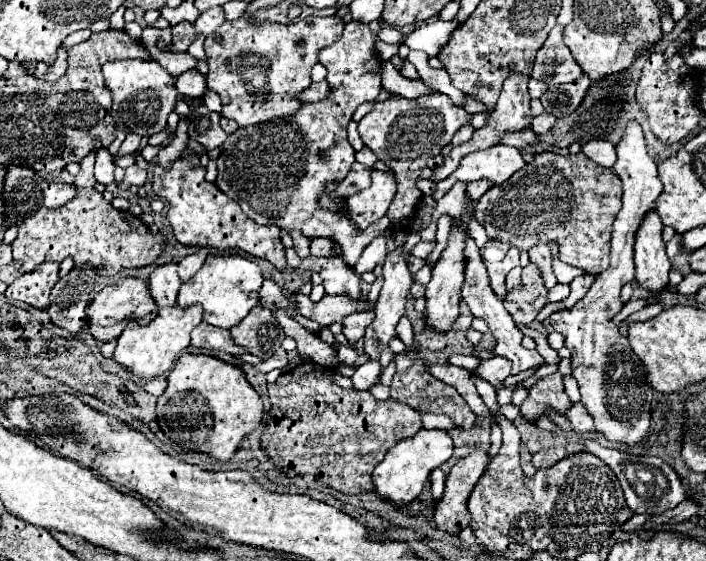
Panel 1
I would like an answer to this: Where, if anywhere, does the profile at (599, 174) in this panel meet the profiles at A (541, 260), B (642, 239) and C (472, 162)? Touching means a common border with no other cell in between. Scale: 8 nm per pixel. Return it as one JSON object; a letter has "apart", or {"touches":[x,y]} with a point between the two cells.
{"A":{"touches":[537,244]},"B":"apart","C":{"touches":[510,176]}}

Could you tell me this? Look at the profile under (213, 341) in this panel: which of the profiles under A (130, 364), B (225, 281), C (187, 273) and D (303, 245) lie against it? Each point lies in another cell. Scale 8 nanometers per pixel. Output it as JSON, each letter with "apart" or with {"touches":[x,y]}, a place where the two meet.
{"A":{"touches":[191,332]},"B":{"touches":[214,326]},"C":"apart","D":"apart"}

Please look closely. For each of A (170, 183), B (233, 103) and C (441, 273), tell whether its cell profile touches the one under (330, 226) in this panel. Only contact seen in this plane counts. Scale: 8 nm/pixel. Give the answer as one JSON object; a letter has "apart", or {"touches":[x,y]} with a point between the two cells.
{"A":{"touches":[243,210]},"B":{"touches":[271,119]},"C":"apart"}

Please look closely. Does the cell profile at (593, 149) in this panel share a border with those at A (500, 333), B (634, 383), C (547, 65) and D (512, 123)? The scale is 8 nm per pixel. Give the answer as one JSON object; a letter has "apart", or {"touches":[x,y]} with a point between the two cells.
{"A":"apart","B":{"touches":[616,157]},"C":"apart","D":"apart"}

